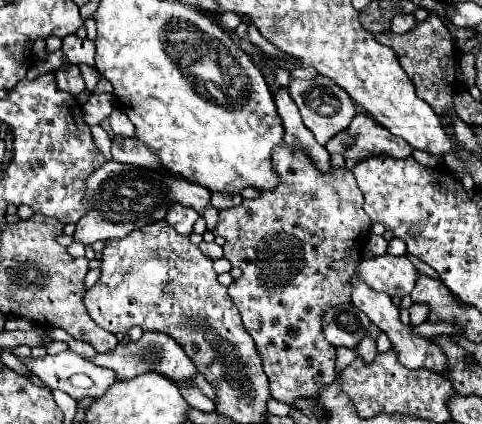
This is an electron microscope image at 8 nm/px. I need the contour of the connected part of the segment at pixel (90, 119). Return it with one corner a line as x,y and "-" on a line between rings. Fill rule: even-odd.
91,94
89,102
83,106
83,114
85,114
85,122
89,126
101,124
101,120
105,120
115,106
115,98
113,94

